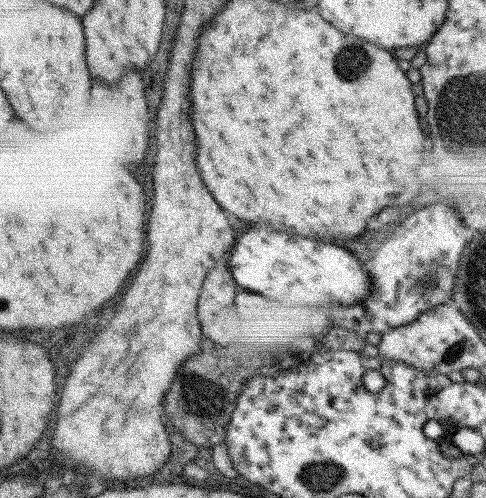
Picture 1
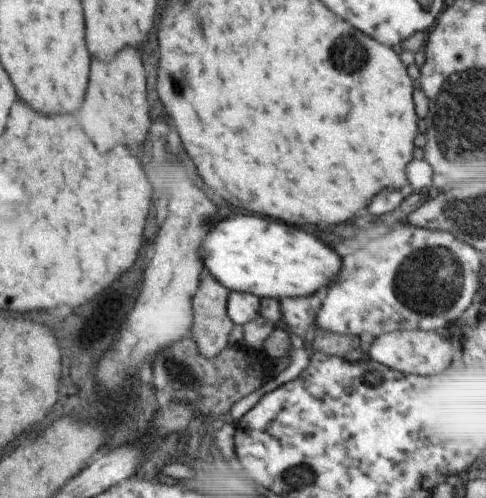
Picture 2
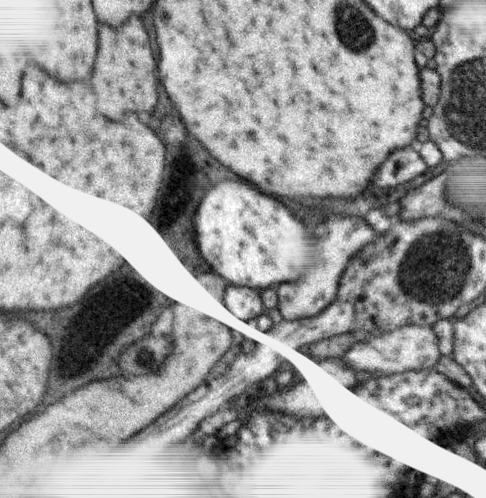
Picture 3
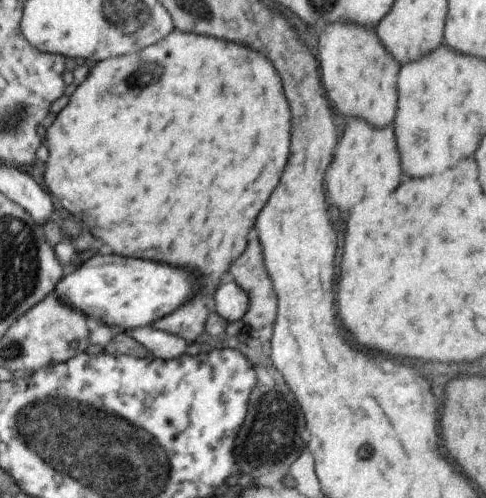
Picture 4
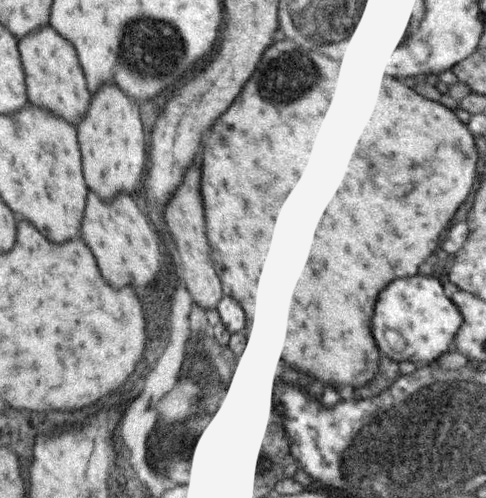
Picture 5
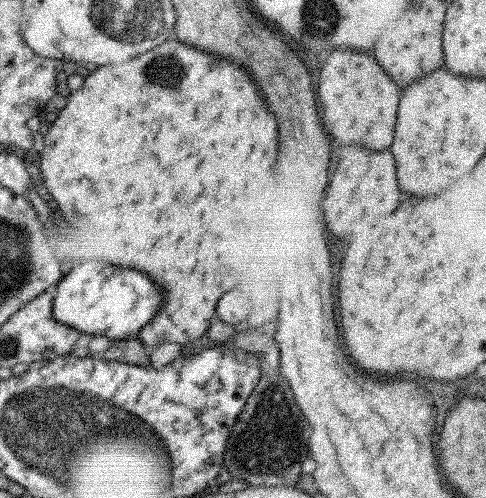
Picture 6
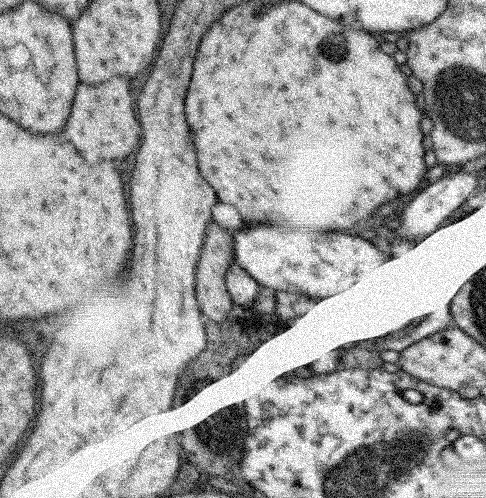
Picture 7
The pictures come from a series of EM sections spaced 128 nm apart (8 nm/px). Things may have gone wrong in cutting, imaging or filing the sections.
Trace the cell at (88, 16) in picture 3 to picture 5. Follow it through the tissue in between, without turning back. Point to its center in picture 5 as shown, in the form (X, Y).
(39, 163)

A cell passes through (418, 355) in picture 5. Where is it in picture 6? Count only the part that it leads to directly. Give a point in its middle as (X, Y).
(93, 299)

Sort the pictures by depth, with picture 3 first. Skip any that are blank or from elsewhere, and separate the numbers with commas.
3, 2, 1, 7, 4, 6, 5

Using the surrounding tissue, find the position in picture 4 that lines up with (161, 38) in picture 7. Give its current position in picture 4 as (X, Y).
(318, 47)

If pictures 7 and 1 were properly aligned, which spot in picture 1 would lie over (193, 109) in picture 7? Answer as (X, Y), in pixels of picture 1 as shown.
(205, 128)

